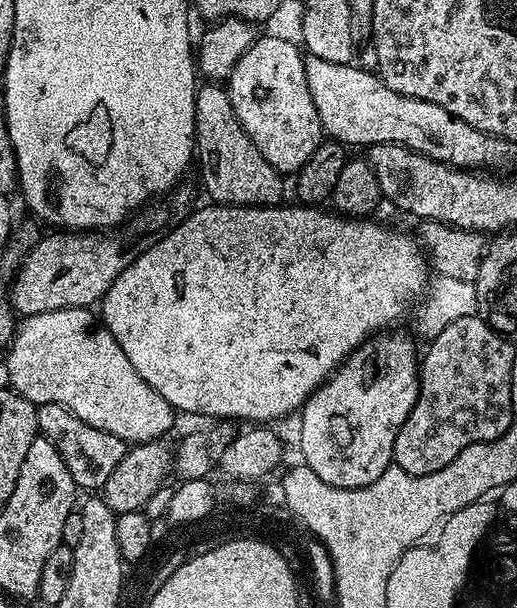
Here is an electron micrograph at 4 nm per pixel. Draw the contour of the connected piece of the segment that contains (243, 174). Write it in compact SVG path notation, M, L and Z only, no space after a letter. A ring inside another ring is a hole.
M204 82L196 89L194 97L194 111L192 114L196 123L196 147L195 159L200 160L200 180L208 191L208 200L218 204L230 204L237 208L270 208L274 204L281 203L284 196L285 177L276 171L266 158L250 142L246 130L238 122L238 118L232 109L232 103L228 97L228 89L220 82Z

